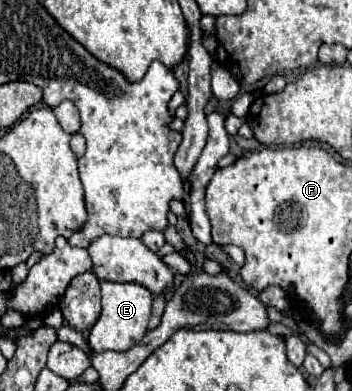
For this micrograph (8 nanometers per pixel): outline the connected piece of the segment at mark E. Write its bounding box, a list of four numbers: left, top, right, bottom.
[89,283,153,351]

